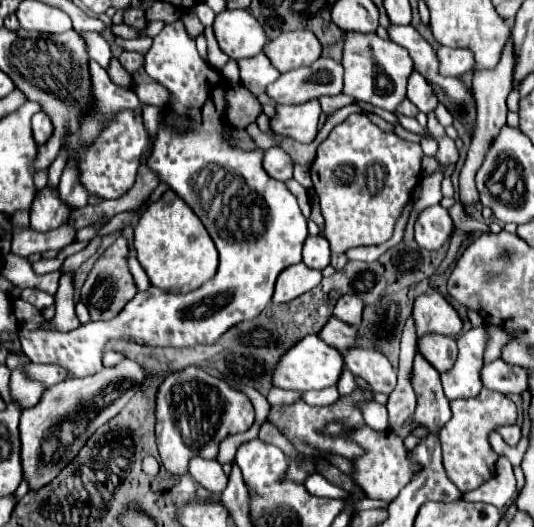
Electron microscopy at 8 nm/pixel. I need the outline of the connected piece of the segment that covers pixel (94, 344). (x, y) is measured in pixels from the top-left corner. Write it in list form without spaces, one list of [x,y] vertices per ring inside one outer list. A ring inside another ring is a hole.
[[[182,19],[164,25],[164,29],[154,37],[150,51],[144,55],[144,69],[154,81],[158,81],[170,91],[170,101],[164,107],[164,113],[168,113],[168,117],[172,119],[184,119],[188,125],[186,131],[180,131],[178,127],[158,131],[152,155],[148,159],[148,167],[200,217],[212,241],[216,243],[216,249],[220,253],[220,265],[214,279],[210,279],[196,291],[168,295],[156,287],[150,287],[146,291],[136,293],[136,297],[120,311],[120,315],[110,321],[88,321],[86,325],[80,325],[78,329],[72,329],[68,333],[20,329],[18,335],[22,351],[30,357],[30,361],[58,363],[70,371],[70,377],[86,377],[100,371],[100,353],[106,341],[110,339],[134,339],[136,343],[158,347],[192,347],[202,343],[216,343],[222,337],[222,333],[232,329],[232,325],[254,319],[264,311],[264,307],[272,299],[278,275],[286,267],[302,261],[302,245],[308,237],[308,221],[300,213],[296,197],[288,191],[288,187],[282,181],[276,181],[268,177],[268,173],[264,173],[264,149],[256,147],[254,151],[242,151],[226,137],[226,131],[232,129],[232,125],[228,125],[226,121],[226,79],[220,71],[212,69],[208,61],[200,57],[194,37],[188,35]]]

